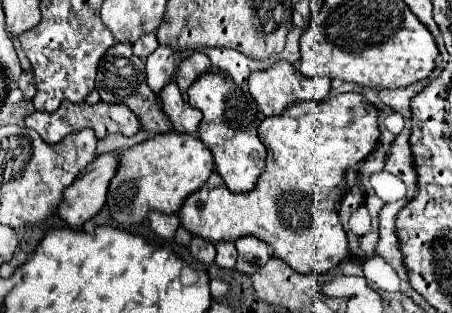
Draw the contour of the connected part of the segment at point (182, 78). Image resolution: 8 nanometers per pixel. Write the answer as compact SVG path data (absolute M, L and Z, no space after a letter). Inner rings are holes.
M192 53L188 59L184 59L180 63L180 69L178 69L178 87L182 91L182 98L186 101L187 91L190 89L190 85L204 73L210 73L212 71L212 63L210 59L204 55L204 53Z

